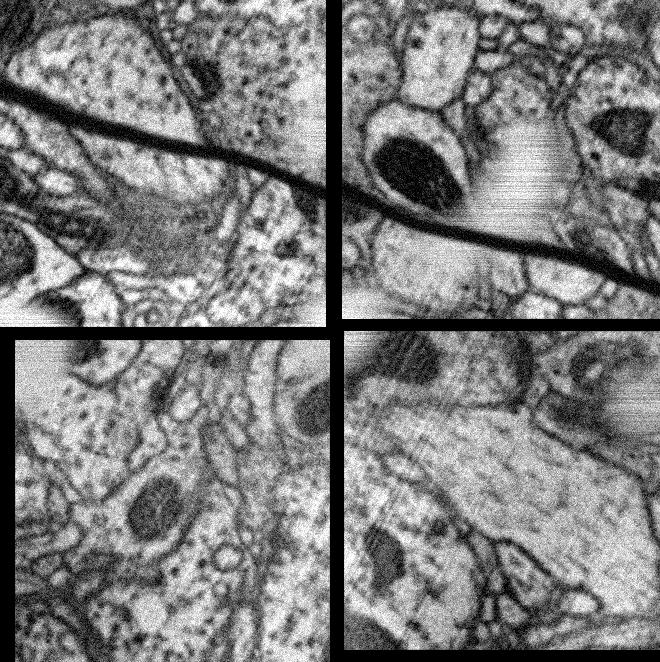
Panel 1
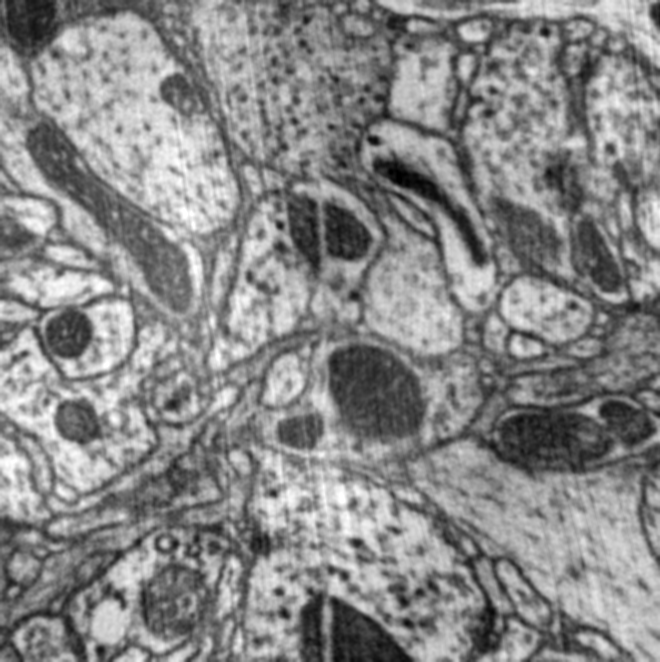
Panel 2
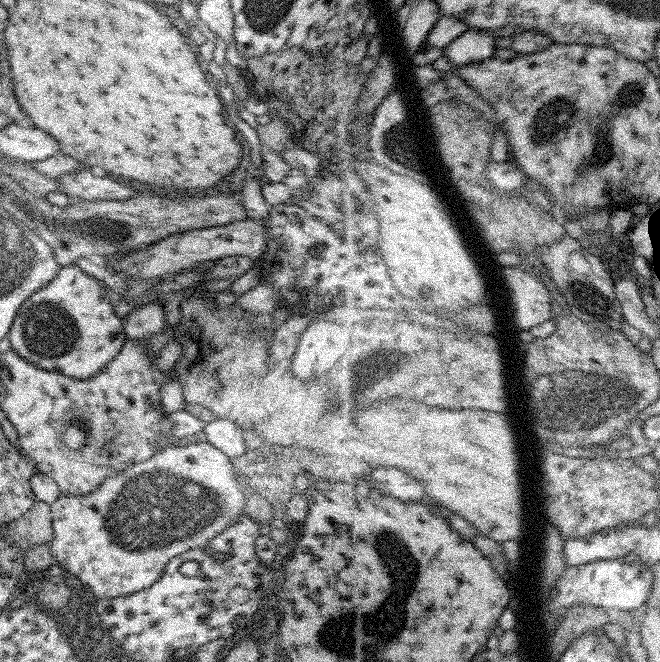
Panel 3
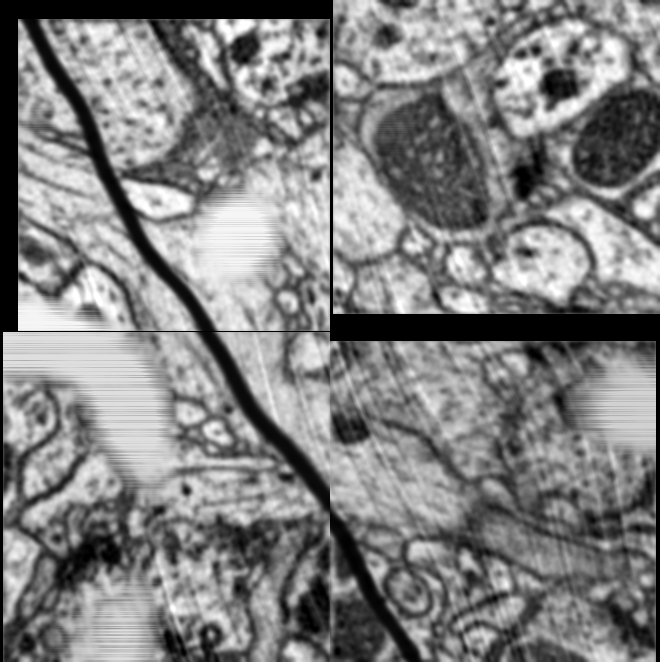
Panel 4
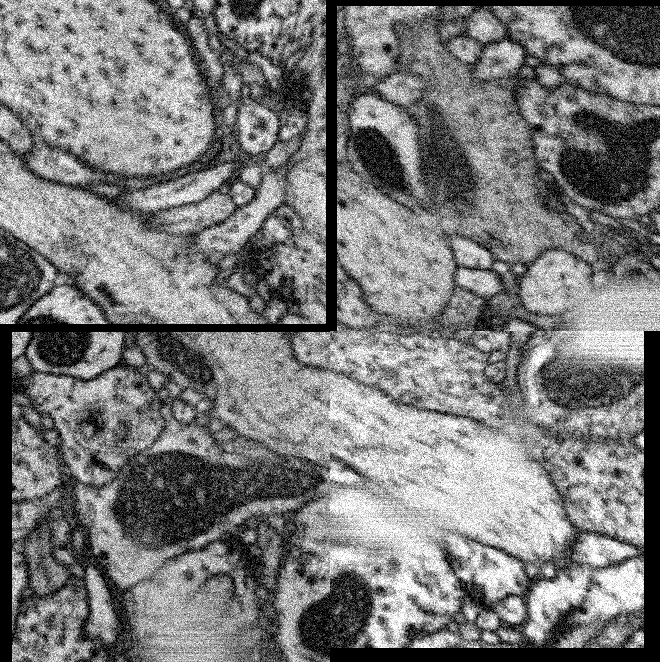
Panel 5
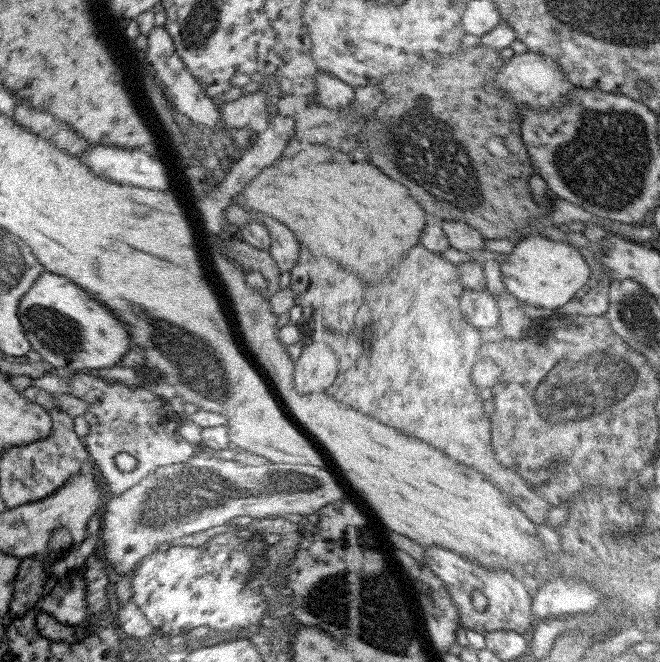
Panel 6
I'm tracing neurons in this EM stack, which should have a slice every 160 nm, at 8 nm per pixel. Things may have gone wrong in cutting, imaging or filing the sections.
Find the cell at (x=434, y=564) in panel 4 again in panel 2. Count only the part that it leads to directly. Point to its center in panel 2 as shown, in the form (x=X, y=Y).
(x=531, y=606)

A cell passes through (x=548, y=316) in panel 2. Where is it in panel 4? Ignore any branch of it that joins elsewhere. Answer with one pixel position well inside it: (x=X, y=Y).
(x=542, y=261)

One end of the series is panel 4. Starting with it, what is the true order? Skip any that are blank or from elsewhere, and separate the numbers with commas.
4, 6, 5, 3, 1, 2

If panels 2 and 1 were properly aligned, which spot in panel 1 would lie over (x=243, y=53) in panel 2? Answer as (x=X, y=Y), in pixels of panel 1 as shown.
(x=239, y=64)

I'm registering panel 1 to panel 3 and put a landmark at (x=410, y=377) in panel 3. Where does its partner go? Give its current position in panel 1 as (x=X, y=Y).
(x=402, y=362)

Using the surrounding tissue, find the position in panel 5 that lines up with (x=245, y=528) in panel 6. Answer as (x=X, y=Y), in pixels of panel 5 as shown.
(x=238, y=542)

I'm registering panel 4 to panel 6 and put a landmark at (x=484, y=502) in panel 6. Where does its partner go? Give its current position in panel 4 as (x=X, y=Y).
(x=484, y=497)

